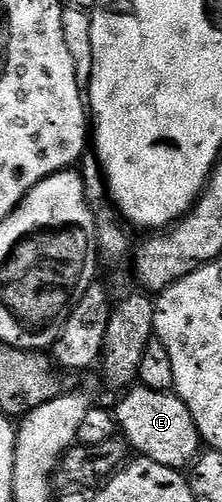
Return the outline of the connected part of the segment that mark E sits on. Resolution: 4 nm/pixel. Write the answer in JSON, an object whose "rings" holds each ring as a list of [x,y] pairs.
{"rings":[[[137,384],[126,389],[125,394],[117,402],[115,417],[120,433],[137,449],[142,458],[155,460],[155,464],[163,464],[172,470],[184,471],[192,467],[203,450],[201,433],[187,412],[187,404],[168,390],[152,390]]]}

